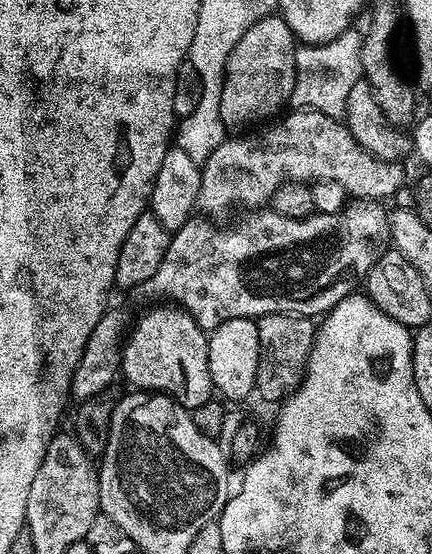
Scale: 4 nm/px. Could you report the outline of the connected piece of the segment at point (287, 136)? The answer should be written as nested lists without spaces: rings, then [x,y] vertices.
[[[296,108],[291,111],[288,117],[280,116],[276,125],[268,127],[264,133],[251,133],[248,137],[239,137],[243,135],[231,135],[228,136],[221,143],[221,147],[217,147],[217,151],[213,151],[213,155],[209,155],[207,161],[202,162],[202,173],[200,175],[200,195],[198,200],[198,212],[206,215],[208,218],[217,219],[213,217],[219,217],[222,213],[227,213],[235,204],[239,205],[259,205],[255,207],[263,207],[270,202],[272,196],[278,189],[282,188],[287,181],[301,181],[304,183],[314,183],[317,181],[332,181],[333,183],[341,183],[341,187],[347,189],[348,194],[355,199],[389,199],[393,195],[393,191],[397,191],[397,187],[401,187],[405,183],[405,177],[403,177],[403,165],[399,163],[392,163],[389,161],[382,161],[379,157],[372,156],[371,153],[366,153],[360,148],[359,143],[355,141],[348,131],[346,124],[338,117],[330,117],[327,114],[322,114],[319,110],[313,110],[310,108]]]

